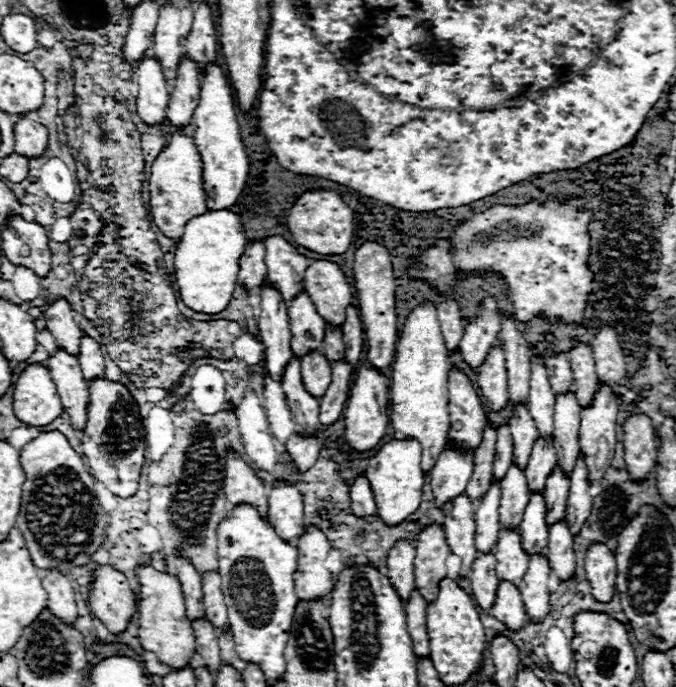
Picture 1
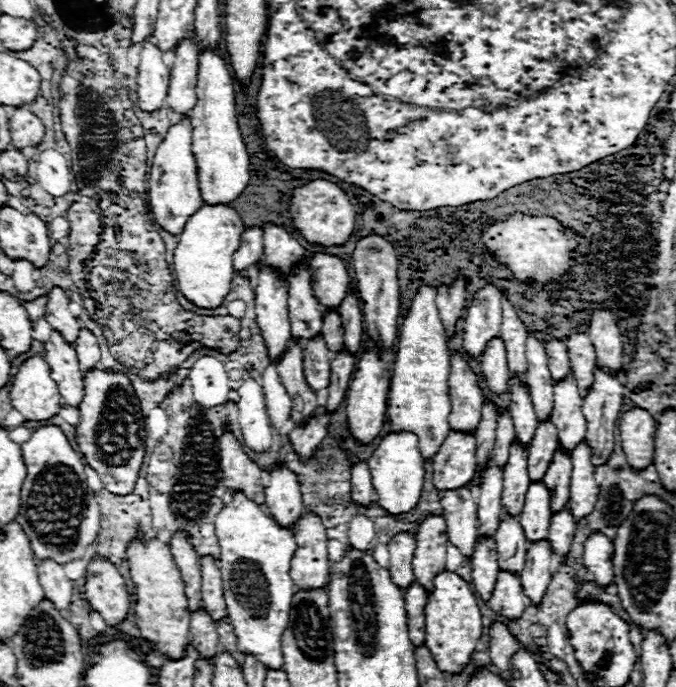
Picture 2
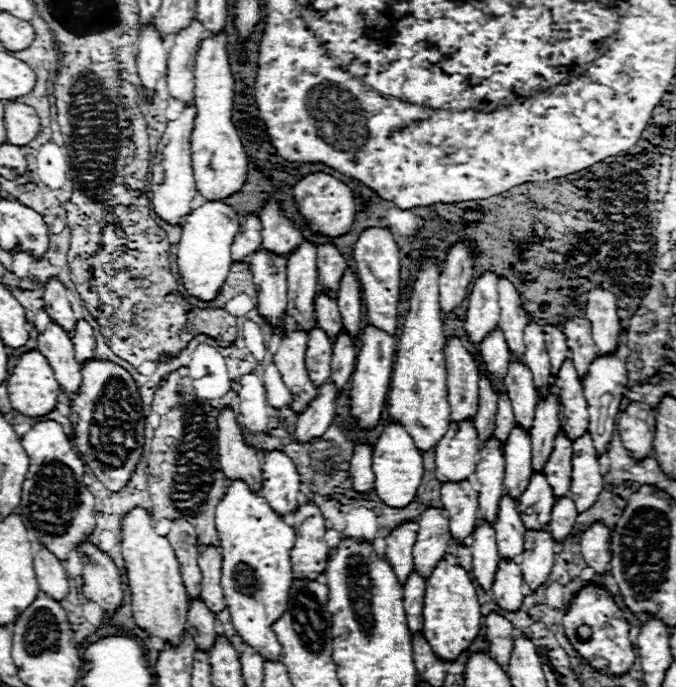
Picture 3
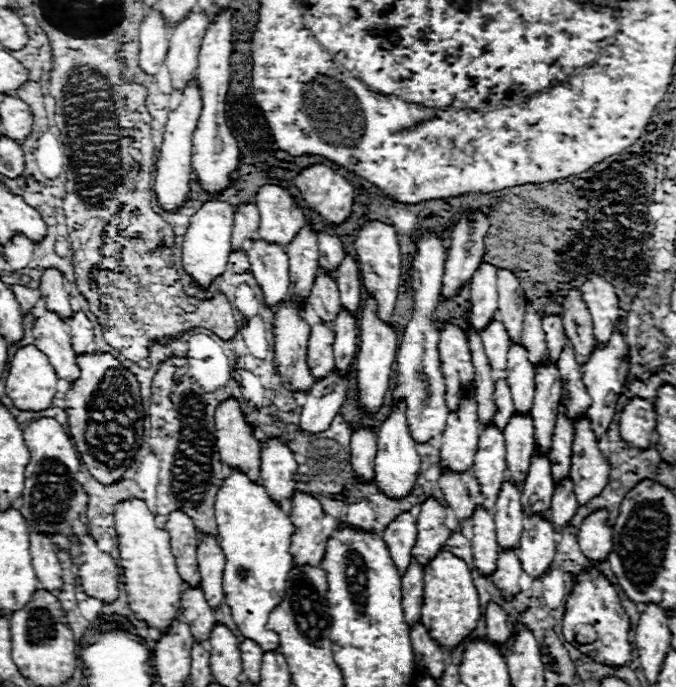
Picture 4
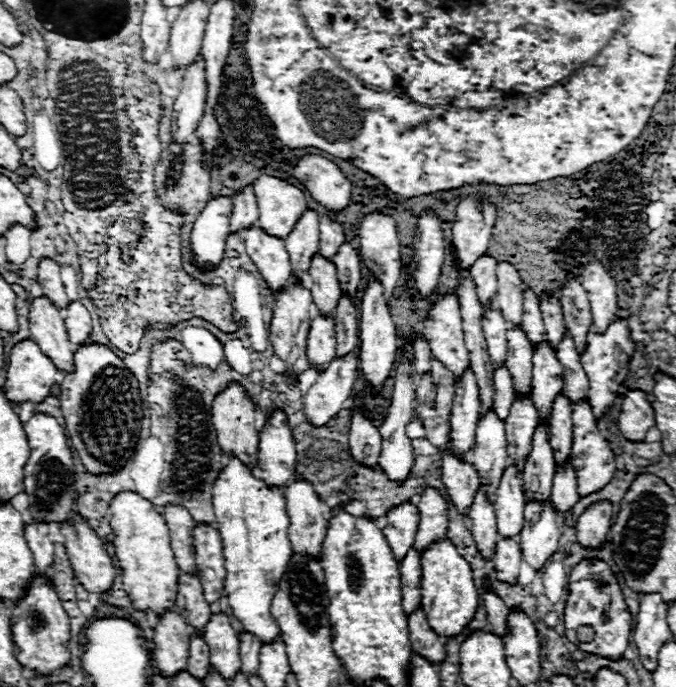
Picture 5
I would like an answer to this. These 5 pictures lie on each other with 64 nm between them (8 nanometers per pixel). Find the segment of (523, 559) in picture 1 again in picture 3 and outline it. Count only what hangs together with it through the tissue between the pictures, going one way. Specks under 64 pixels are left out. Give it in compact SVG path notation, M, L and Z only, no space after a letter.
M502 496L498 520L494 524L500 558L518 558L524 552L524 522L510 496Z

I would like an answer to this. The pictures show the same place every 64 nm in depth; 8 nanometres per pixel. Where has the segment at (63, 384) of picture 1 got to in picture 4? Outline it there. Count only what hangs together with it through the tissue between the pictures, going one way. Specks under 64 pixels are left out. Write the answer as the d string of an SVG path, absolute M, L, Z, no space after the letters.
M50 310L34 322L34 344L48 356L58 378L72 384L80 378L80 368L76 366L76 352L70 342L68 326Z

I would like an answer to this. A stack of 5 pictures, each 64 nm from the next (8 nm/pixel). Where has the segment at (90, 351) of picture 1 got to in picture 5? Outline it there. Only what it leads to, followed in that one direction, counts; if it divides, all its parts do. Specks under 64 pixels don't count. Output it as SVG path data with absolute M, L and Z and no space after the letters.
M72 302L64 312L66 330L70 334L70 342L76 346L88 344L92 336L92 320L88 310L80 302Z

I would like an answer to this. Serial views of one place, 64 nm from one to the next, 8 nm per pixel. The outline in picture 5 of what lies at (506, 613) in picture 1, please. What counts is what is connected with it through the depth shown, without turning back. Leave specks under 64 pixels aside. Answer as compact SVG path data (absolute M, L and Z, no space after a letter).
M504 538L496 544L496 554L494 554L494 568L496 568L496 578L500 582L516 584L518 572L520 572L520 544L518 540Z

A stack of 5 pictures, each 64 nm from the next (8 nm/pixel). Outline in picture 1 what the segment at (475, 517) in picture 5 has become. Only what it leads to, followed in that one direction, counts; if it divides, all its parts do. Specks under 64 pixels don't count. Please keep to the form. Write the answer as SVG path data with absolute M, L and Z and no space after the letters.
M494 552L476 558L476 562L472 564L470 582L472 582L472 596L476 604L480 606L480 610L488 612L492 608L492 602L496 600L496 590L498 590Z

